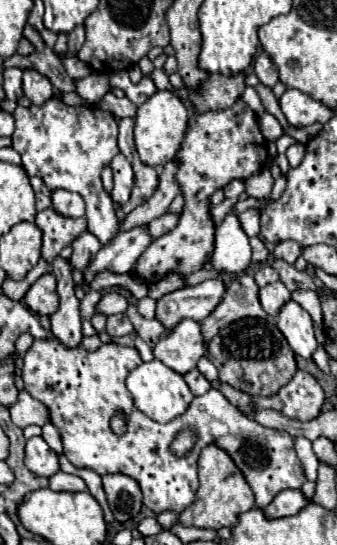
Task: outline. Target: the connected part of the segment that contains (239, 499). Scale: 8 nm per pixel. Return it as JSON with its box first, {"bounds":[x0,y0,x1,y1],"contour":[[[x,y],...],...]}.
{"bounds":[178,445,254,529],"contour":[[[208,445],[202,449],[198,459],[198,489],[194,503],[180,513],[178,521],[188,527],[204,527],[204,529],[222,529],[222,527],[234,527],[240,513],[246,513],[248,509],[254,509],[254,493],[250,485],[246,483],[240,469],[234,465],[234,461],[218,449],[216,445]]]}

